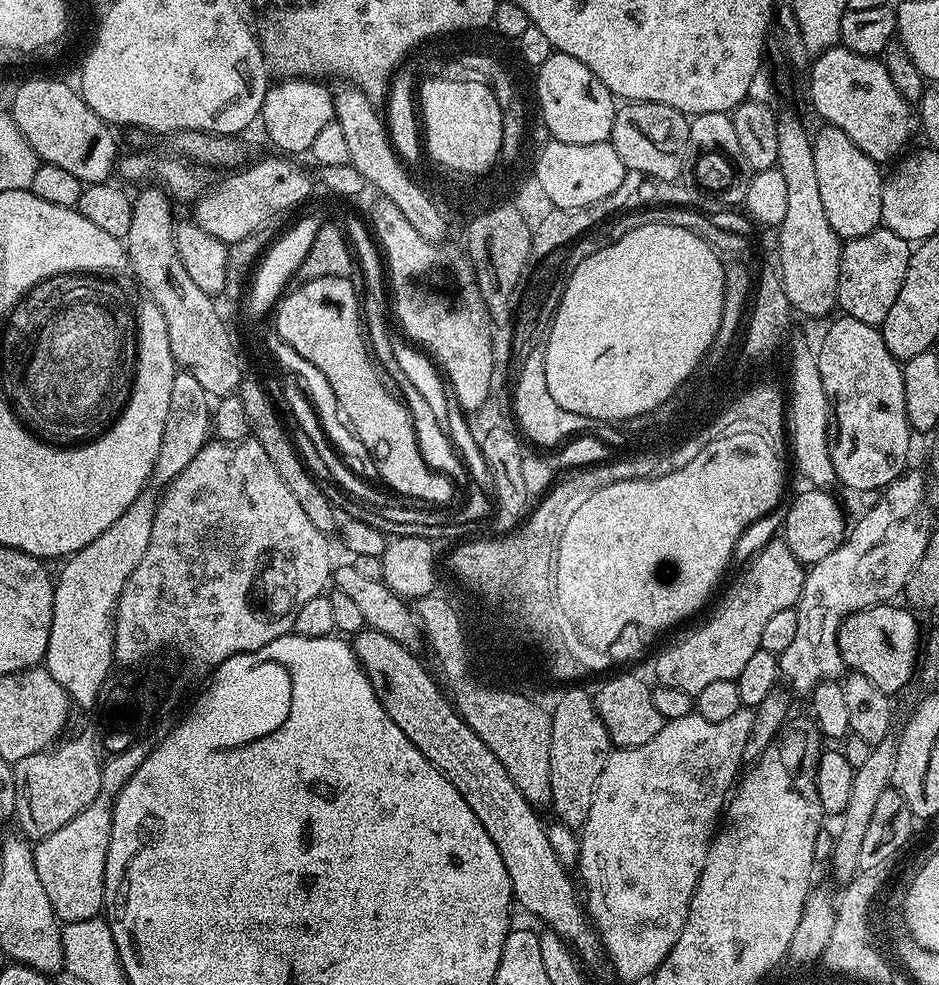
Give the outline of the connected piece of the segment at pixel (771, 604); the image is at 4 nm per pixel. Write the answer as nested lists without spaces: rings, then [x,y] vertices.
[[[782,538],[772,540],[752,560],[740,585],[717,616],[712,616],[697,632],[692,632],[681,644],[672,644],[656,656],[656,676],[666,688],[680,688],[696,697],[713,682],[736,680],[746,667],[746,661],[757,652],[762,642],[762,630],[771,616],[795,609],[800,601],[805,565],[786,546]]]

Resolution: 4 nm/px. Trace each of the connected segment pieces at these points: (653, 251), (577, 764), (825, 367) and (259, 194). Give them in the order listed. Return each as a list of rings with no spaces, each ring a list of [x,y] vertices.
[[[651,224],[638,226],[626,234],[626,238],[618,238],[618,242],[590,252],[569,271],[568,285],[564,287],[562,302],[556,311],[552,329],[546,337],[545,368],[546,386],[554,401],[565,410],[582,415],[589,422],[621,422],[635,416],[652,412],[660,404],[667,402],[671,396],[693,377],[694,373],[705,361],[708,349],[716,342],[720,333],[722,310],[724,309],[724,271],[710,246],[698,238],[698,234],[690,234],[690,230],[682,230],[678,226]]]
[[[568,686],[550,708],[550,794],[551,811],[556,811],[555,819],[573,830],[583,829],[590,814],[590,802],[596,789],[596,780],[606,766],[608,753],[614,745],[608,737],[606,726],[596,709],[593,693],[582,686]]]
[[[841,315],[839,319],[829,326],[828,333],[825,334],[824,341],[821,342],[820,346],[818,345],[818,351],[816,353],[819,373],[822,376],[822,385],[824,385],[825,392],[828,395],[831,404],[831,415],[834,417],[834,435],[831,437],[829,456],[833,460],[836,479],[840,484],[844,483],[852,492],[873,492],[873,494],[876,494],[896,481],[899,476],[904,475],[906,469],[909,467],[908,455],[912,452],[914,433],[908,421],[908,415],[906,414],[904,369],[901,361],[897,360],[894,354],[890,354],[890,350],[886,348],[886,342],[882,338],[882,334],[877,325],[858,322],[858,318],[850,318],[846,315]]]
[[[272,154],[265,160],[260,160],[257,164],[249,163],[239,170],[233,171],[225,178],[221,184],[216,184],[207,189],[204,195],[195,201],[196,217],[194,223],[196,227],[206,230],[206,234],[216,236],[219,240],[233,242],[242,236],[250,235],[251,232],[258,231],[269,223],[271,216],[276,216],[279,212],[288,212],[295,204],[300,204],[312,192],[312,180],[296,164],[291,164],[291,159],[280,154]]]

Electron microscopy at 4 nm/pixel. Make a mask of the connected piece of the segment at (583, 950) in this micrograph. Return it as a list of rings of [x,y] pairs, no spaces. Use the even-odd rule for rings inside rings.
[[[365,630],[355,633],[351,641],[352,650],[360,659],[360,666],[368,676],[370,686],[374,686],[374,694],[378,702],[386,710],[386,714],[395,724],[400,727],[402,734],[422,750],[422,754],[428,759],[433,768],[445,776],[450,783],[462,794],[466,806],[474,810],[478,822],[490,834],[494,846],[498,846],[498,854],[502,854],[502,866],[506,866],[506,874],[510,874],[510,886],[517,905],[520,904],[532,916],[537,916],[551,931],[557,932],[568,947],[578,953],[579,959],[585,965],[596,964],[600,960],[600,944],[602,948],[602,936],[595,932],[588,923],[586,908],[583,903],[576,901],[576,888],[572,885],[569,869],[562,862],[558,862],[554,846],[548,841],[548,830],[545,821],[536,817],[537,809],[525,800],[523,794],[514,786],[514,778],[506,774],[506,766],[494,758],[490,746],[474,734],[474,730],[456,712],[456,705],[446,695],[445,689],[438,683],[437,677],[424,669],[424,664],[412,653],[411,647],[394,642],[386,634],[375,630]]]

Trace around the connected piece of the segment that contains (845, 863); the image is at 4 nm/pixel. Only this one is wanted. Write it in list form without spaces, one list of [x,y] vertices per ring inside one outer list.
[[[889,738],[869,747],[866,762],[858,766],[854,774],[854,790],[850,790],[850,802],[839,821],[840,833],[836,836],[836,845],[832,848],[832,868],[841,882],[847,882],[857,873],[858,854],[862,854],[862,838],[866,838],[866,829],[870,827],[870,818],[876,809],[878,798],[892,783],[894,762],[896,761],[896,740]]]

